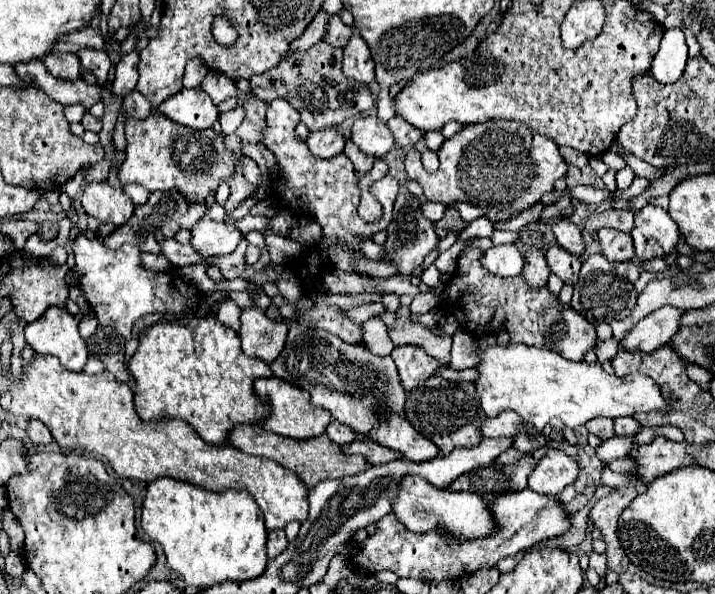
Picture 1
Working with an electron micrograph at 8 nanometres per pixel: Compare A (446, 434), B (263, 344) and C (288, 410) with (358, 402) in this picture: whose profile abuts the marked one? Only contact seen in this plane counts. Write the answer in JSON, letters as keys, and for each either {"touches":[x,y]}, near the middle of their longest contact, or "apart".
{"A":{"touches":[405,403]},"B":{"touches":[283,345]},"C":{"touches":[308,393]}}

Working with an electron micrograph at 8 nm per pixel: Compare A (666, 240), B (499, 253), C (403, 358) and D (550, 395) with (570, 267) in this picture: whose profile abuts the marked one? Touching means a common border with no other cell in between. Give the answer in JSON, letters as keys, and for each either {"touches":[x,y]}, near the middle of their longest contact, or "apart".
{"A":"apart","B":"apart","C":"apart","D":"apart"}

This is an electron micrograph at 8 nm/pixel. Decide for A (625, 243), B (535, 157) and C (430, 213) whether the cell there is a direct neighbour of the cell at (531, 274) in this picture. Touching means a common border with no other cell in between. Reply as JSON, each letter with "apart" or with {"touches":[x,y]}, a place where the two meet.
{"A":"apart","B":"apart","C":"apart"}

